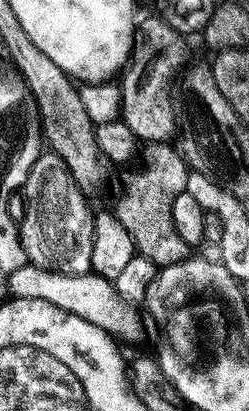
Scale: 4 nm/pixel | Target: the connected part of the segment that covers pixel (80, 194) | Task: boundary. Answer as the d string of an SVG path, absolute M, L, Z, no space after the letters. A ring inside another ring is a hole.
M51 150L41 151L40 156L34 162L30 174L26 178L22 189L24 196L24 217L18 220L21 237L26 238L29 249L44 255L43 263L51 266L58 272L70 274L86 274L92 272L92 251L94 250L94 208L88 205L84 197L85 189L77 184L58 153Z

